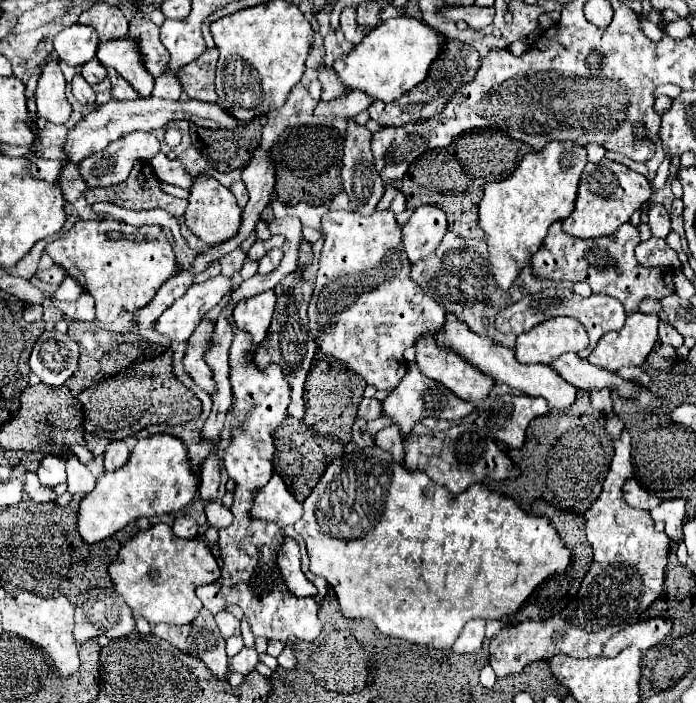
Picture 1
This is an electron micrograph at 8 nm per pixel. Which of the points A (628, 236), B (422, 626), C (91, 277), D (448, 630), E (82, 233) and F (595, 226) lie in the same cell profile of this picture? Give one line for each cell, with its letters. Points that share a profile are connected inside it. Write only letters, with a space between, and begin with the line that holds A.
A
B D
C E
F

